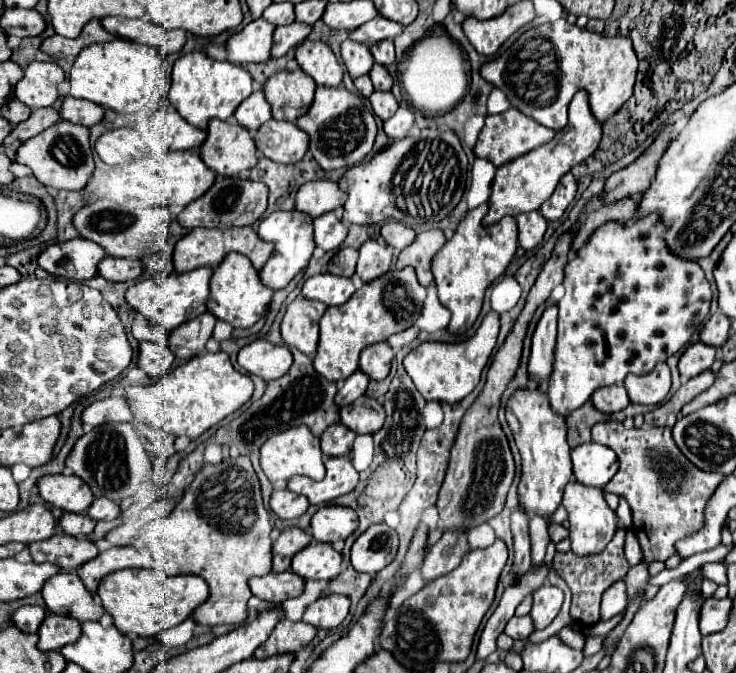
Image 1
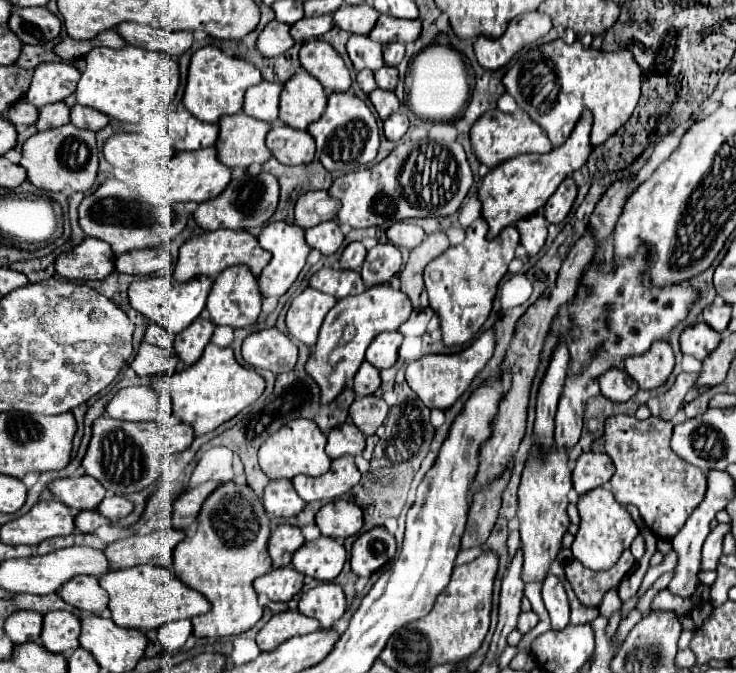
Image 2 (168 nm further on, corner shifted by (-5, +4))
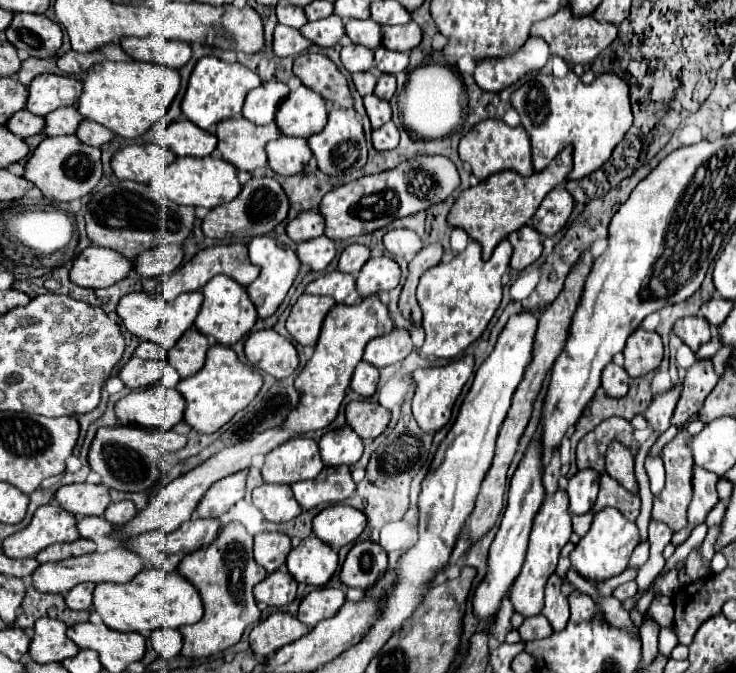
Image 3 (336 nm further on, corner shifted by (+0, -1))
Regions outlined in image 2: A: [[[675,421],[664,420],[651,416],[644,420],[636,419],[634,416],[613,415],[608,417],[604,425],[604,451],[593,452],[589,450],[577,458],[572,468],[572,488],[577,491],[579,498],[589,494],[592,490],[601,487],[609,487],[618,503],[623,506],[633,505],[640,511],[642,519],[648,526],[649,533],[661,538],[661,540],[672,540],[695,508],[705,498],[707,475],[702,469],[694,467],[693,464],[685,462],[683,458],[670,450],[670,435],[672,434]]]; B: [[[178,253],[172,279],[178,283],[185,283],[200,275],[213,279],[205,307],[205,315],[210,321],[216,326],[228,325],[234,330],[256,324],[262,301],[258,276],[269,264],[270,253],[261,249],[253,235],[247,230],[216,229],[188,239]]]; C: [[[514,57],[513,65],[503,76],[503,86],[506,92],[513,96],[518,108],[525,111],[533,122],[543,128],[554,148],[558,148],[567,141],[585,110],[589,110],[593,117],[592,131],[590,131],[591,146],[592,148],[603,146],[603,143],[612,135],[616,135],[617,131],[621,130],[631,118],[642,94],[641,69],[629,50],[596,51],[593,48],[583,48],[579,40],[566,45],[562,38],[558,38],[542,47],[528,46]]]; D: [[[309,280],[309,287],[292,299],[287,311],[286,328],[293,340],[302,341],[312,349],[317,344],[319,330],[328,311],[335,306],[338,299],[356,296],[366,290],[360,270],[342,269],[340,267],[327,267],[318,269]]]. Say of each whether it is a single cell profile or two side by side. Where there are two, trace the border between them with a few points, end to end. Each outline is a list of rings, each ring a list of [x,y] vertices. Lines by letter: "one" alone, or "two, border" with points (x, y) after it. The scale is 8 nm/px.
A: two, border (603, 452), (610, 458), (614, 467), (613, 474), (607, 483), (608, 486)
B: two, border (257, 278), (245, 265), (232, 264), (224, 268), (213, 279)
C: one
D: two, border (309, 286), (332, 294), (337, 299)

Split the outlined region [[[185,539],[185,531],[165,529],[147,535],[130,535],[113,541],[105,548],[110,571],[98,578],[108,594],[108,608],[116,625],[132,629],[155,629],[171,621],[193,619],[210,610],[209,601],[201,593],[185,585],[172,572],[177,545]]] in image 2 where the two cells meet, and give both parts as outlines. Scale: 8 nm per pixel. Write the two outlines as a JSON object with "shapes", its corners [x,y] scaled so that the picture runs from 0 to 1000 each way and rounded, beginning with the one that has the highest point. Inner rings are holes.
{"shapes":[[[[224,786],[200,795],[177,795],[154,804],[143,814],[149,847],[185,842],[185,840],[217,840],[234,847],[240,810],[251,801],[251,789]]],[[[185,840],[149,847],[133,859],[135,869],[147,883],[147,903],[158,929],[179,935],[211,935],[232,923],[262,920],[285,906],[284,893],[239,857],[234,847],[217,840]]]]}

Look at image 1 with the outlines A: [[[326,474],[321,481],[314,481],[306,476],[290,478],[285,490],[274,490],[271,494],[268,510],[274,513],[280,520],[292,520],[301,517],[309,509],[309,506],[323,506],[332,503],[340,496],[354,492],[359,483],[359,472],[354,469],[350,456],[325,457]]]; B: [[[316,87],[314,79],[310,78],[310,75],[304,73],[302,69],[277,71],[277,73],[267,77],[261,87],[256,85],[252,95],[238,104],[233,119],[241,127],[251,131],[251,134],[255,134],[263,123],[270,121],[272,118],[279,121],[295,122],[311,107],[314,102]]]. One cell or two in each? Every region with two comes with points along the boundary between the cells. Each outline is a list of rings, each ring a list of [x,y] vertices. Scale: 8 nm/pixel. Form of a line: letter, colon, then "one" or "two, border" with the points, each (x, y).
A: two, border (287, 488), (302, 494), (311, 504)
B: two, border (260, 87), (267, 102), (273, 117)

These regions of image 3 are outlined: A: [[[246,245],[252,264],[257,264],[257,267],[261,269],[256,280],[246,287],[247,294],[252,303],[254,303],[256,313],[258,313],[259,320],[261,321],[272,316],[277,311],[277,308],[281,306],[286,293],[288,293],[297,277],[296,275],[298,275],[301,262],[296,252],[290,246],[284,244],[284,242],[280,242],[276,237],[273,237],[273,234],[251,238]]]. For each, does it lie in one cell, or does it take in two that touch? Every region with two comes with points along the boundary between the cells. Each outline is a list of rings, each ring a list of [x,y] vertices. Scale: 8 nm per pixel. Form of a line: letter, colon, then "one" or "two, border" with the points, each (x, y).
A: one

